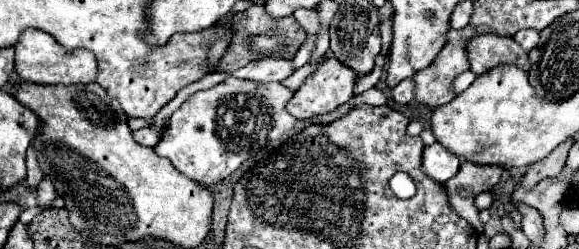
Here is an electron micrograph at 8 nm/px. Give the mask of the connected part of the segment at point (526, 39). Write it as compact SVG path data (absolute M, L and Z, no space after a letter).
M522 29L514 35L514 41L524 49L524 51L532 51L538 45L538 31L534 29Z

